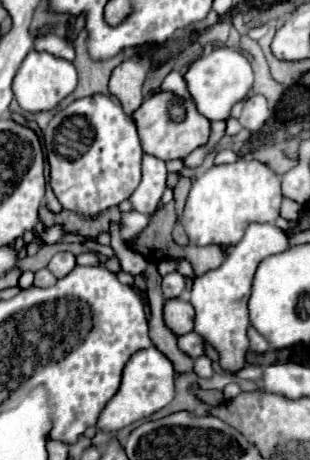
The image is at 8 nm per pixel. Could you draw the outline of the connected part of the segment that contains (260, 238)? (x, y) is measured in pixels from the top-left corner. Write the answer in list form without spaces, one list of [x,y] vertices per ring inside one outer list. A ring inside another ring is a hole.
[[[250,224],[242,240],[228,252],[222,266],[196,276],[192,282],[190,304],[196,310],[194,332],[198,332],[208,344],[212,344],[220,354],[220,364],[226,370],[238,370],[244,364],[244,354],[248,350],[248,296],[254,272],[262,258],[278,254],[288,248],[286,234],[274,224]]]

